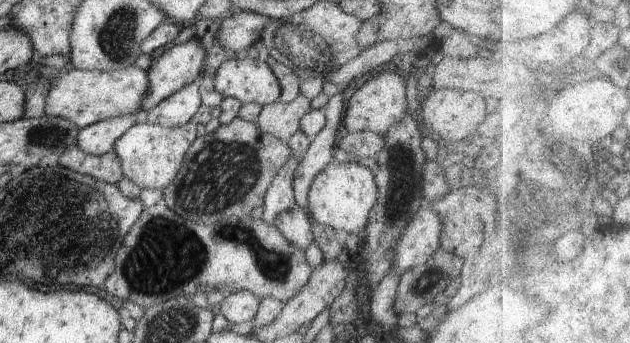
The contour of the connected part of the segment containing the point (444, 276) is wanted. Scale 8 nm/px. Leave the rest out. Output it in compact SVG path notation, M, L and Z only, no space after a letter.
M439 247L430 258L427 258L425 263L402 273L396 293L396 310L400 314L415 313L423 305L431 304L438 293L441 294L451 281L460 276L463 262L463 258Z

